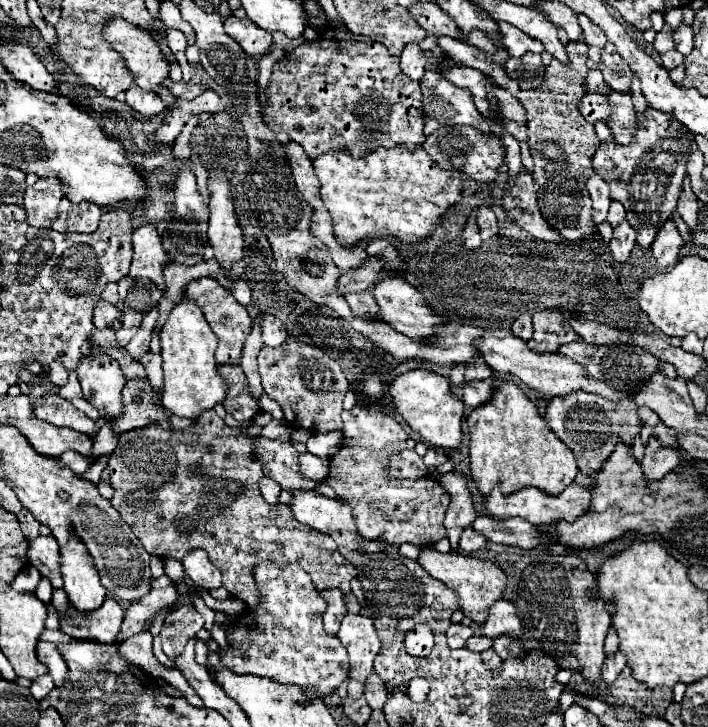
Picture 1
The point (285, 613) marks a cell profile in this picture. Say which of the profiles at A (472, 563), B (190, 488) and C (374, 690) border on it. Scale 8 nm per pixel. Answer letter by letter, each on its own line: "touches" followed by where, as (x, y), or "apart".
A: apart
B: touches (280, 564)
C: apart

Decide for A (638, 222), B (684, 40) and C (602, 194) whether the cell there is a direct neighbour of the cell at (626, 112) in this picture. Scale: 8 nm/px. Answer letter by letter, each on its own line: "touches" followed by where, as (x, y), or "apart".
A: touches (632, 135)
B: apart
C: apart

